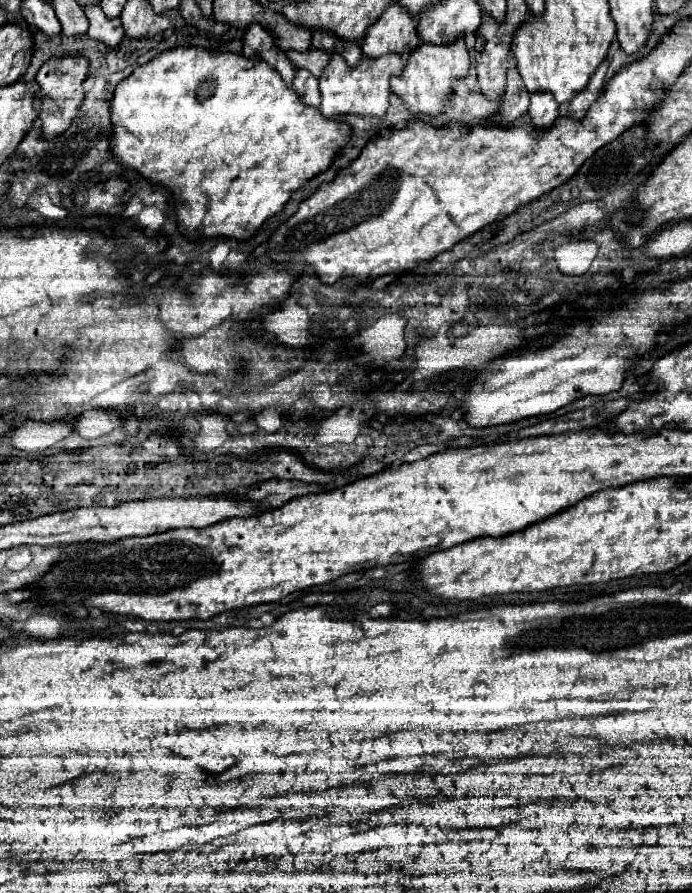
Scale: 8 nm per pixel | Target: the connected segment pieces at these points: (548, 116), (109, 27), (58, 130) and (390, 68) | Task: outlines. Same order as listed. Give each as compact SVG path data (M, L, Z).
M531 95L529 119L537 131L547 131L559 117L559 107L551 95Z
M83 7L85 15L89 19L89 31L87 35L95 41L105 43L107 47L117 47L123 39L123 27L121 21L113 21L107 19L105 13L101 11L101 7Z
M53 57L37 71L35 83L39 85L41 93L45 93L41 97L41 113L39 113L39 119L43 123L41 139L51 139L69 129L73 115L77 115L77 107L81 105L83 99L81 83L85 81L87 65L89 63L85 57Z
M331 55L329 67L325 67L325 75L319 79L321 89L321 107L319 111L323 117L333 119L341 115L361 115L361 117L377 117L381 119L389 109L391 99L391 77L399 77L405 69L399 55L383 55L381 59L361 59L361 63L355 69L349 69L345 59L341 55Z

